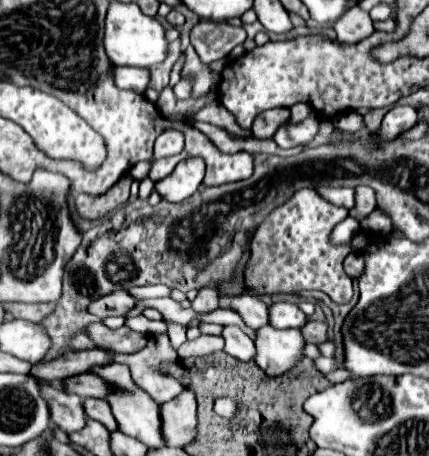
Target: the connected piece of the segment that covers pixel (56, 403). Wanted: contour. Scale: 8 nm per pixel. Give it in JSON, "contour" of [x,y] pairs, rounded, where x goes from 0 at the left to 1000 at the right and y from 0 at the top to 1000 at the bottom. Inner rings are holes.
{"contour":[[[93,844],[93,857],[103,857],[103,875],[112,875],[121,928],[135,932],[149,950],[182,945],[200,932],[200,906],[191,888],[196,875],[186,875],[182,866],[135,857],[121,844]]]}

